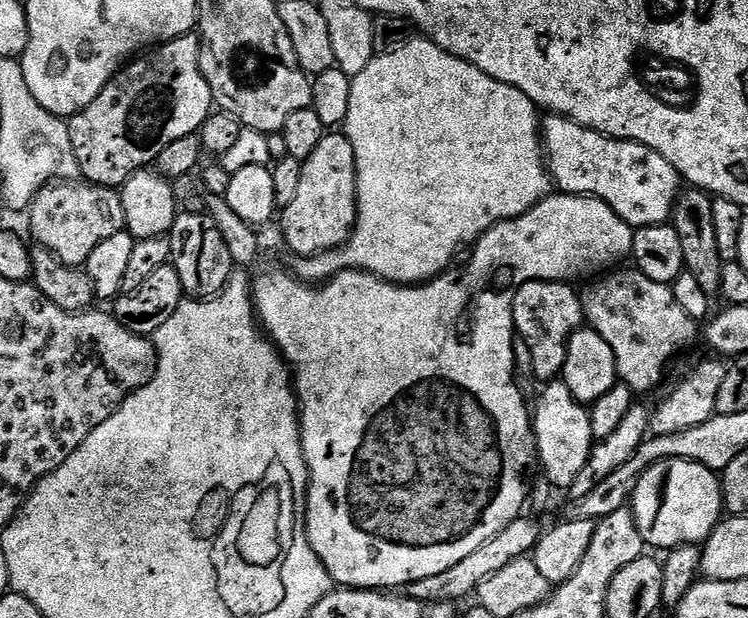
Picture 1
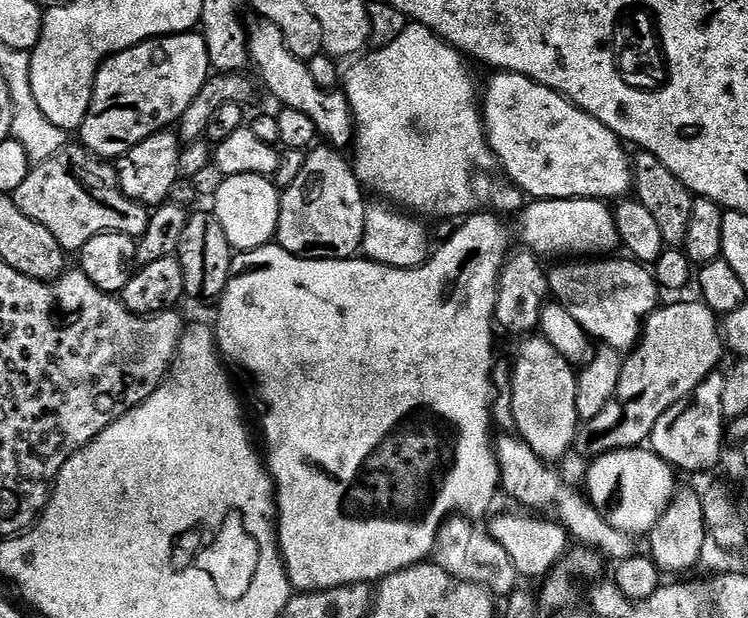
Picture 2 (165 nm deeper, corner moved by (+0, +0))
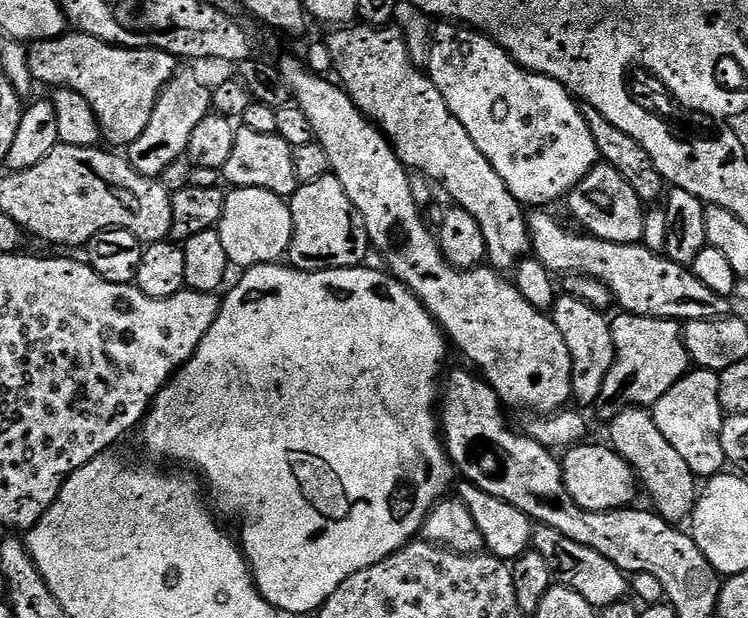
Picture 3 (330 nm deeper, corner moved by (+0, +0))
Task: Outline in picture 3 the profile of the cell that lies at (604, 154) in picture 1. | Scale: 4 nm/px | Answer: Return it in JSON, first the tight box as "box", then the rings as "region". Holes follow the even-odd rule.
{"box":[426,22,601,210],"region":[[[440,22],[437,25],[437,28],[435,25],[434,31],[431,33],[432,46],[428,49],[426,71],[428,77],[434,82],[434,86],[438,86],[438,90],[442,90],[442,98],[446,98],[446,106],[450,106],[454,118],[458,118],[458,122],[462,122],[462,126],[466,126],[466,134],[470,134],[470,138],[474,138],[474,146],[478,146],[478,150],[482,150],[482,154],[486,154],[486,162],[490,162],[490,166],[494,166],[494,170],[498,170],[498,178],[502,178],[502,182],[506,182],[510,194],[514,194],[514,198],[519,204],[532,210],[544,210],[552,206],[548,204],[554,203],[555,200],[563,201],[568,193],[573,192],[580,185],[582,178],[586,178],[586,174],[590,174],[590,170],[601,163],[600,151],[598,146],[594,146],[594,134],[590,134],[590,126],[586,126],[586,118],[581,105],[577,103],[572,93],[567,92],[557,80],[551,80],[548,76],[542,76],[538,72],[530,72],[527,68],[520,67],[506,50],[502,50],[502,46],[498,46],[492,41],[491,36],[459,22]]]}

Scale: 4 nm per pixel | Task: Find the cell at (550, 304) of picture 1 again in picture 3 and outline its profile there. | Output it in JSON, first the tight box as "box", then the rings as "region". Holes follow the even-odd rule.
{"box":[326,22,532,274],"region":[[[356,22],[351,26],[340,26],[329,32],[332,33],[326,36],[326,43],[330,50],[330,58],[333,59],[334,76],[340,87],[360,107],[361,112],[387,136],[388,143],[392,145],[393,150],[396,151],[396,157],[400,159],[400,163],[405,168],[413,173],[423,174],[433,185],[438,186],[438,184],[441,184],[448,191],[449,198],[453,200],[451,203],[457,208],[466,210],[466,214],[470,214],[470,218],[474,218],[474,222],[478,222],[478,230],[482,230],[482,238],[484,239],[487,263],[501,274],[511,273],[532,252],[532,239],[528,233],[525,205],[519,204],[514,198],[514,194],[510,194],[506,182],[502,182],[502,178],[498,178],[498,170],[494,170],[494,166],[490,166],[490,162],[486,162],[486,154],[482,154],[482,150],[478,150],[478,146],[474,146],[474,138],[470,138],[470,134],[466,134],[466,126],[462,126],[462,122],[458,122],[458,118],[454,118],[450,106],[446,106],[446,98],[442,98],[442,90],[438,90],[438,86],[434,86],[434,82],[428,77],[427,71],[421,65],[412,61],[412,55],[408,49],[408,43],[403,31],[396,26],[375,28],[363,22]]]}

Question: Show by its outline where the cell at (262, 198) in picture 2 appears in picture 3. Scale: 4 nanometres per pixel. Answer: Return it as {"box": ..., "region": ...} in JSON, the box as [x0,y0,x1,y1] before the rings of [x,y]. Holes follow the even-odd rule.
{"box":[218,188,292,270],"region":[[[232,188],[226,195],[218,231],[229,265],[247,270],[259,264],[274,264],[285,259],[292,244],[292,209],[285,197],[270,194],[270,190]]]}

